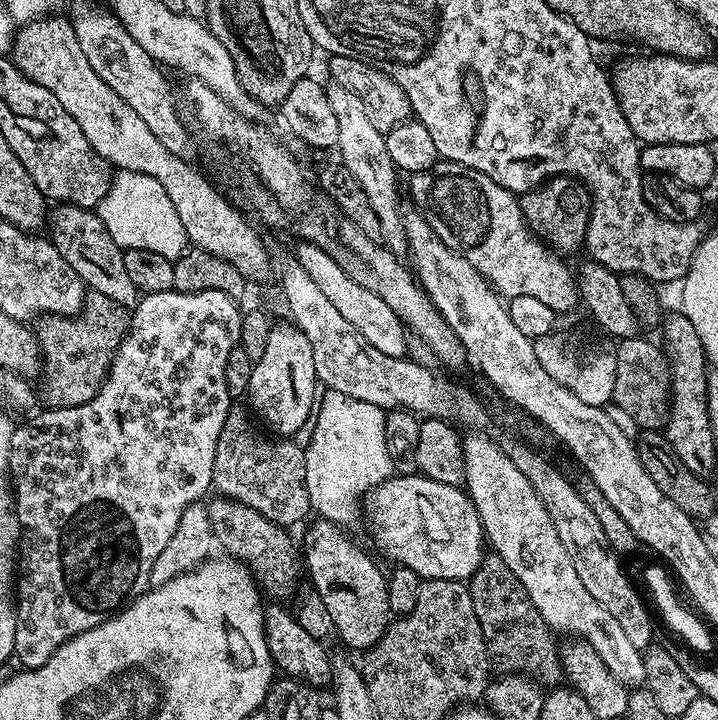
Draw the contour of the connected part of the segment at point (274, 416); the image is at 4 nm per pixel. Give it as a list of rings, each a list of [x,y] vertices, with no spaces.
[[[292,322],[273,323],[266,351],[261,360],[252,365],[247,395],[247,399],[252,400],[251,411],[265,425],[268,423],[277,437],[292,438],[314,409],[314,400],[318,397],[316,388],[318,389],[318,381],[310,341]]]

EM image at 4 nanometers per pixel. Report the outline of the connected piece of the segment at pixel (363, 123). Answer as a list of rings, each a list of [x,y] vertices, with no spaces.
[[[329,83],[326,88],[330,98],[330,107],[334,110],[338,122],[338,142],[336,148],[340,156],[339,163],[343,164],[354,178],[358,178],[358,186],[366,193],[366,199],[374,214],[378,214],[380,240],[383,247],[389,248],[398,257],[403,257],[408,250],[408,239],[404,233],[404,216],[400,212],[400,192],[396,189],[398,169],[390,162],[390,154],[386,151],[384,133],[374,130],[370,122],[370,114],[366,114],[366,106],[362,106],[362,98],[358,94],[350,94],[342,86]]]

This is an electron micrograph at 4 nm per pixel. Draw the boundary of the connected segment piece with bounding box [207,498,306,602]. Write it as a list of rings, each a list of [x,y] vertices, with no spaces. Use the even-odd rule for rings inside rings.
[[[215,499],[207,501],[215,543],[219,547],[221,544],[224,547],[221,549],[227,555],[243,560],[252,569],[252,575],[256,577],[261,589],[267,595],[269,592],[272,598],[280,602],[285,602],[284,600],[290,599],[292,595],[295,597],[296,587],[300,584],[300,575],[302,578],[306,572],[298,544],[296,549],[295,542],[288,537],[289,533],[280,525],[258,514],[258,510],[237,500]]]

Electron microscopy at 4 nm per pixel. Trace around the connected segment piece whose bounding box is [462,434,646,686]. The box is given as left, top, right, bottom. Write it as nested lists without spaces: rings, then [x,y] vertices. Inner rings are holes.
[[[468,434],[468,437],[465,435],[462,440],[462,451],[466,491],[478,510],[484,527],[484,539],[490,545],[491,551],[500,556],[502,562],[506,562],[506,566],[510,566],[514,578],[518,578],[530,602],[536,607],[542,619],[548,623],[553,633],[569,632],[569,637],[579,638],[591,646],[598,654],[598,658],[606,662],[606,670],[614,674],[619,684],[643,685],[646,678],[646,666],[641,649],[635,648],[626,638],[622,626],[614,622],[614,617],[606,614],[606,610],[602,610],[600,603],[590,598],[590,590],[582,586],[582,578],[578,578],[578,570],[570,554],[566,554],[566,546],[562,546],[562,538],[558,538],[558,530],[554,530],[554,522],[550,522],[550,514],[546,514],[546,506],[542,506],[542,498],[538,498],[534,486],[526,482],[526,474],[522,474],[522,470],[518,470],[518,466],[510,462],[503,447],[484,435],[488,434]]]

